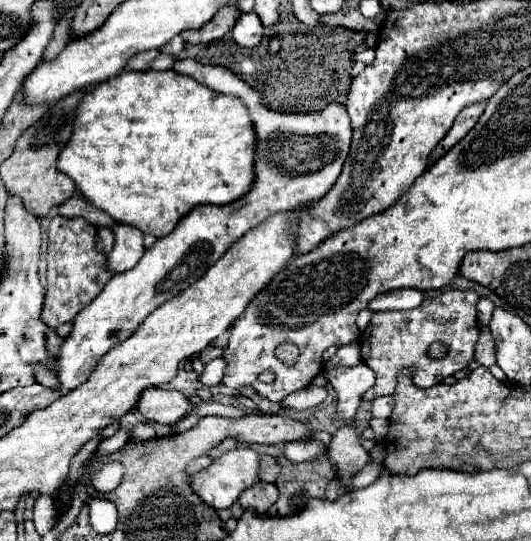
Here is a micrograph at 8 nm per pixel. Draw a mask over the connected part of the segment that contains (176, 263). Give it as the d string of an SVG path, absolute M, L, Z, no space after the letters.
M195 59L175 61L171 69L179 75L193 77L213 91L237 95L247 105L257 131L257 179L249 195L241 197L239 203L229 203L225 207L195 207L185 219L181 219L173 233L157 239L133 269L115 275L93 303L81 309L73 319L71 333L57 351L57 355L77 355L77 359L89 367L89 371L81 371L81 383L87 381L97 361L113 345L131 337L151 311L201 279L205 271L247 231L259 227L275 213L295 211L303 203L321 199L329 187L335 185L349 155L351 123L347 111L339 103L331 103L323 111L313 113L277 113L263 107L261 97L229 69L201 65Z

